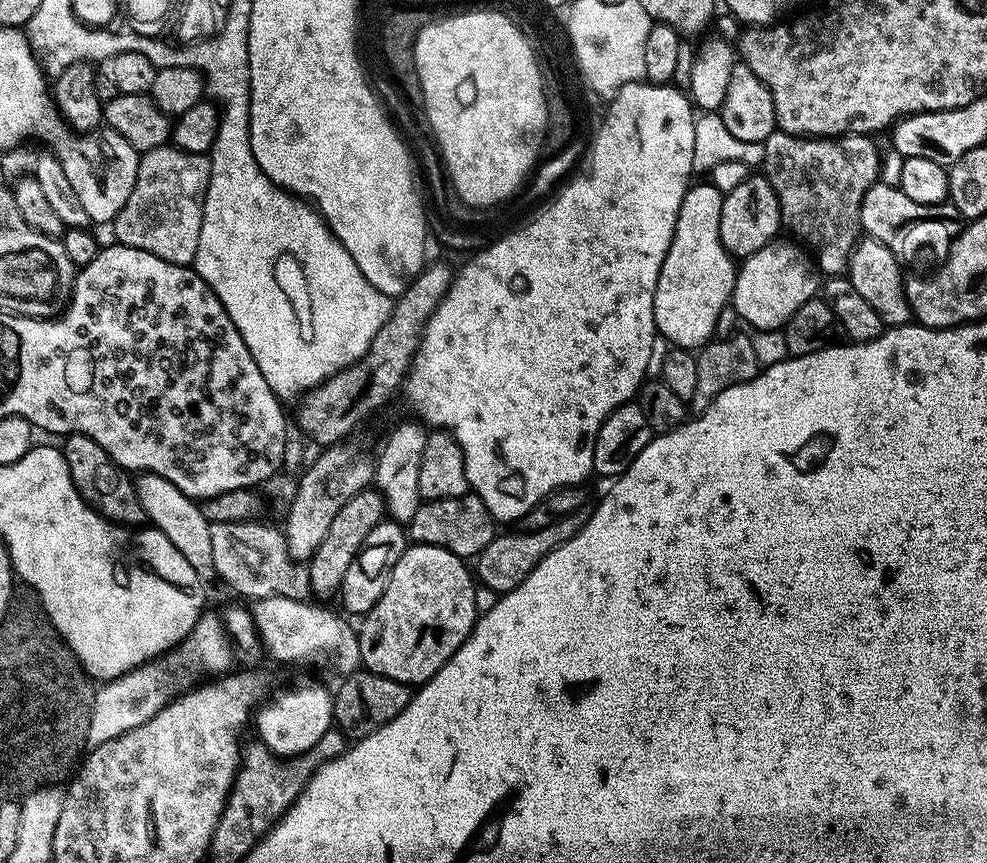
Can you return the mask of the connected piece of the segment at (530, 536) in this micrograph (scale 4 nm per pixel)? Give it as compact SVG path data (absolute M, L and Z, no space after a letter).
M573 514L554 521L553 524L542 530L534 530L533 532L517 530L517 532L510 533L509 536L493 535L492 541L480 551L479 556L475 557L475 579L483 587L494 590L498 594L514 590L535 570L538 562L542 562L542 558L546 558L554 549L562 546L569 538L575 536L580 531L584 521L583 515Z

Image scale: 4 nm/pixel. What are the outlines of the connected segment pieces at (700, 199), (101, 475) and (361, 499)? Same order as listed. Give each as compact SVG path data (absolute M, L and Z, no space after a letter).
M711 182L693 183L688 193L682 198L682 206L678 210L678 222L674 230L674 238L670 242L670 250L662 262L662 270L658 274L658 286L654 290L654 322L659 335L669 345L689 350L699 350L716 335L719 315L724 307L730 304L735 290L737 261L731 252L722 244L720 223L722 222L722 202L725 193L719 192Z
M68 434L63 437L62 451L66 458L66 466L70 470L70 478L78 490L80 497L100 515L114 524L121 526L140 526L146 517L142 510L142 502L136 493L133 477L117 464L112 463L110 454L94 442L94 438L79 434Z
M369 486L362 489L360 493L355 494L346 502L342 510L335 515L329 533L322 540L322 544L318 546L317 552L306 564L313 597L335 597L339 593L342 578L346 578L346 570L350 570L350 562L354 562L366 534L370 534L370 530L374 530L374 526L378 526L381 520L385 519L385 516L384 500L375 487Z

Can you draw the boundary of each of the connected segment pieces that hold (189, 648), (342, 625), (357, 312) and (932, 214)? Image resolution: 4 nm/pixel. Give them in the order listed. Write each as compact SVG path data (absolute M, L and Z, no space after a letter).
M212 610L205 611L194 630L172 651L148 661L140 668L116 676L113 680L105 680L97 687L94 698L96 709L90 720L88 744L105 744L150 722L150 718L157 716L172 701L180 690L179 686L187 679L202 672L227 673L233 667L232 652L234 644L221 617L215 616Z
M267 597L265 600L256 600L251 605L252 621L256 624L262 644L268 647L269 654L284 664L302 664L306 660L312 664L324 664L329 660L344 678L361 671L360 638L357 629L351 628L343 615L340 617L326 608L308 604L310 603L304 600Z
M212 48L212 52L208 52L212 60L204 60L199 69L208 79L208 92L213 96L209 97L222 105L222 111L210 153L212 177L204 199L202 234L198 234L194 267L210 290L214 290L226 314L230 314L230 322L234 322L238 334L242 334L242 342L246 342L272 393L281 401L289 402L303 397L311 388L317 388L324 380L360 360L374 334L378 334L387 322L393 301L366 282L354 258L350 258L342 242L338 242L311 204L279 188L260 172L250 150L248 133L250 83L244 84L244 80L250 80L250 66L244 68L244 53L247 51L248 48L232 48L232 52Z
M877 182L870 190L866 190L862 198L860 227L871 239L882 242L882 246L891 250L901 265L913 264L916 267L913 269L928 270L943 261L946 255L946 241L964 231L966 218L950 202L914 202L914 198L906 198L906 194L895 183Z

